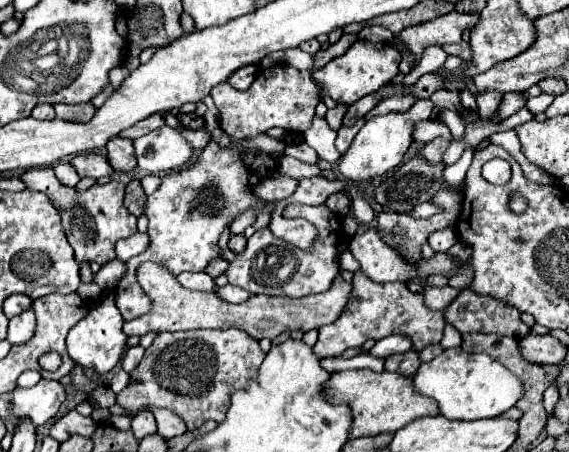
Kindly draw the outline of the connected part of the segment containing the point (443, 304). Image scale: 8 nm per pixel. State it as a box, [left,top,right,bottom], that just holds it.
[425,288,459,312]

